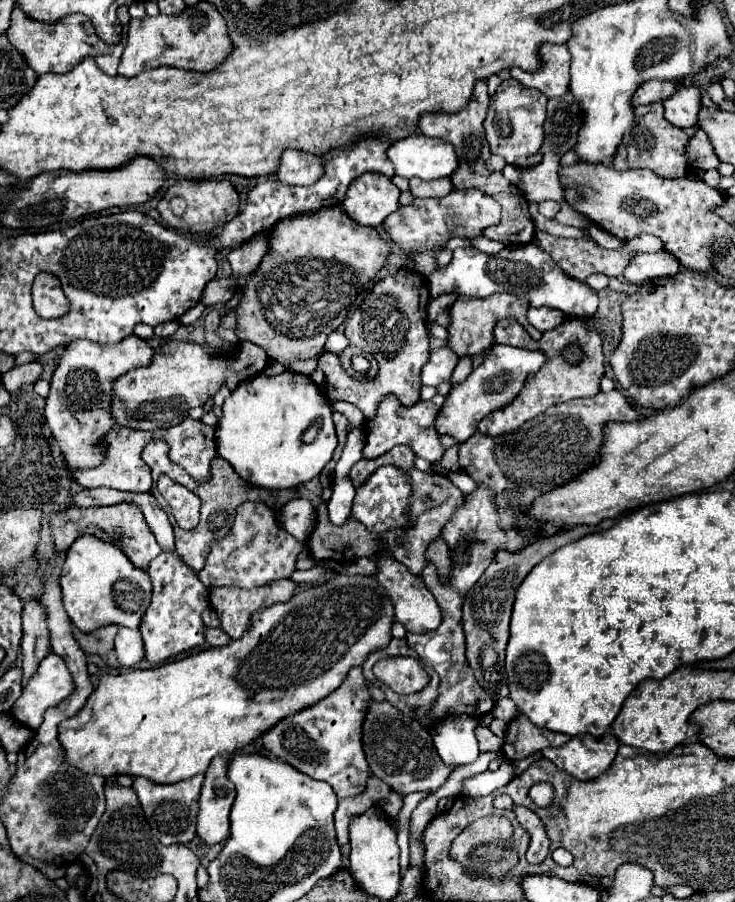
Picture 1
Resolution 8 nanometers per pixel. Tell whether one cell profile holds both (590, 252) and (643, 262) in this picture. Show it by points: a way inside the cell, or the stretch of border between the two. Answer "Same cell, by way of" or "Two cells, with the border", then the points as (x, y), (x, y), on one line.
Two cells, with the border (622, 278), (623, 272), (628, 266), (628, 263), (630, 262), (632, 255), (635, 255), (636, 253), (655, 253), (660, 252), (664, 249)

